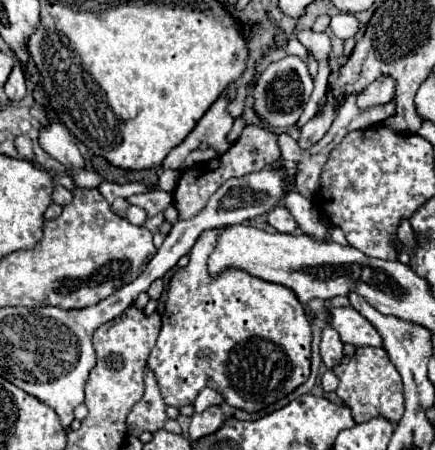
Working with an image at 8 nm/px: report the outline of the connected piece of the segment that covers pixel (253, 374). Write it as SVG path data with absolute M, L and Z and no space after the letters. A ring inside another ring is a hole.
M207 229L203 231L195 245L191 247L189 251L189 263L187 267L179 267L177 273L171 277L169 281L169 291L167 291L167 303L165 303L165 313L163 313L163 325L161 325L161 333L159 333L159 339L151 351L151 355L147 357L147 367L153 371L157 383L159 383L159 389L161 389L161 395L165 399L167 405L171 407L183 407L183 405L193 405L197 393L205 387L211 387L211 389L217 389L225 401L231 405L231 407L237 407L237 409L245 409L245 411L261 411L265 409L267 405L271 405L273 401L277 401L279 397L285 397L289 395L291 391L295 391L295 387L299 387L301 383L307 381L309 377L309 359L311 359L311 323L309 323L309 317L305 315L305 309L303 305L299 303L297 295L285 287L285 285L277 285L277 283L269 283L269 281L263 281L259 277L253 277L249 275L247 271L243 269L225 269L221 271L217 277L211 277L209 271L207 271L207 259L211 255L211 251L215 249L217 245L217 237L221 235L223 229Z

